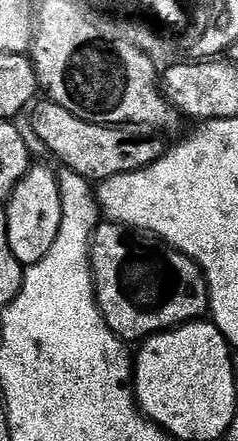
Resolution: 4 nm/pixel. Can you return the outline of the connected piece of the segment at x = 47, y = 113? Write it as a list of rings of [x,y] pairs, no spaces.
[[[48,98],[42,101],[41,105],[38,103],[32,109],[33,132],[37,135],[38,142],[61,163],[61,166],[90,182],[100,182],[107,178],[115,178],[119,174],[143,170],[167,151],[167,144],[160,140],[162,137],[152,131],[136,126],[92,124],[83,118],[75,118],[71,110],[63,110],[63,106]]]

